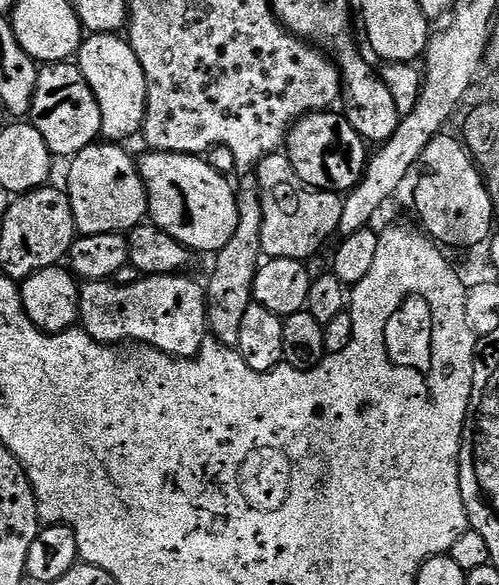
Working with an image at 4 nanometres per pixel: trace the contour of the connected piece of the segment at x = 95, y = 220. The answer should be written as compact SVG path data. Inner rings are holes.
M96 143L85 147L76 157L70 158L71 170L67 173L65 192L71 200L75 228L82 236L105 235L106 233L121 233L127 235L132 229L144 224L149 217L149 200L147 185L139 173L136 158L126 153L119 143Z

